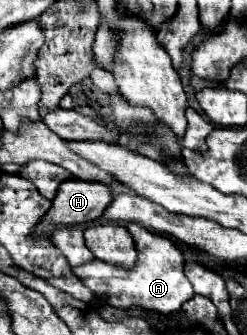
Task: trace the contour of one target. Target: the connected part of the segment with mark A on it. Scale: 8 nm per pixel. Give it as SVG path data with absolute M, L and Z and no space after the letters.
M130 223L128 231L136 243L136 251L138 251L138 265L126 273L126 269L114 269L114 265L106 265L104 261L92 259L86 265L78 265L74 267L74 275L90 289L94 291L94 295L118 309L128 309L134 305L140 305L144 309L156 311L156 313L176 313L188 299L194 297L194 289L190 285L190 281L184 275L184 251L178 247L176 241L172 241L166 235L158 235L152 233L148 229L142 229L140 225Z

